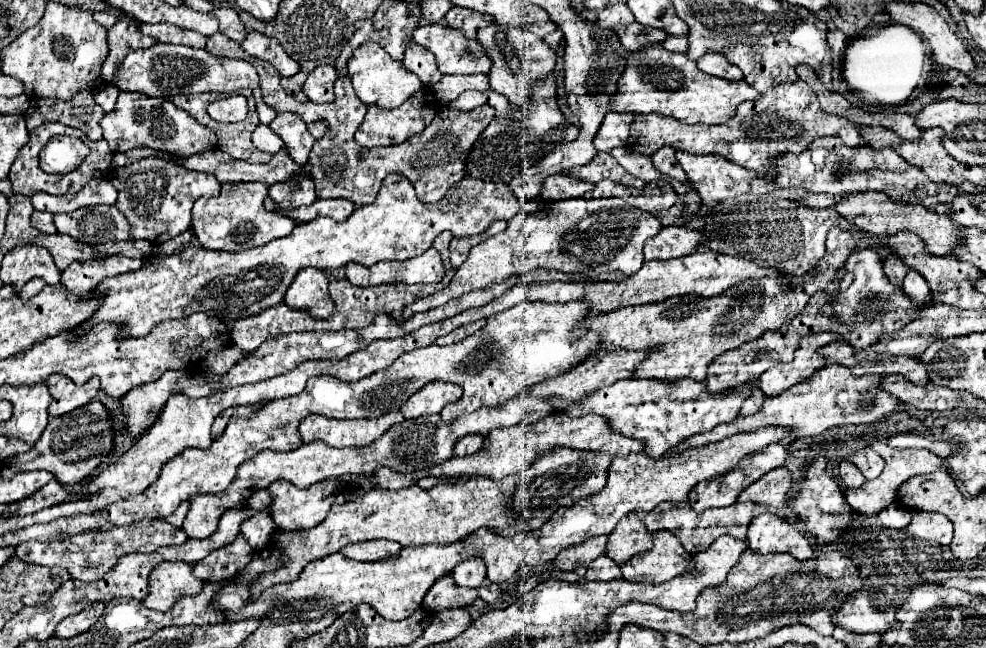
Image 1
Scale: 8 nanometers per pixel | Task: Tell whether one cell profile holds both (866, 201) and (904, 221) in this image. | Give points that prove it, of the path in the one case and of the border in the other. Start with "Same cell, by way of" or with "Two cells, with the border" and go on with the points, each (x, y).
Same cell, by way of (885, 212)

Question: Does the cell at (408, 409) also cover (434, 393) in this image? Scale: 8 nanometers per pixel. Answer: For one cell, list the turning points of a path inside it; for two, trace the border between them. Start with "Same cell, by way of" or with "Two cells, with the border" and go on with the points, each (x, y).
Same cell, by way of (418, 400)

